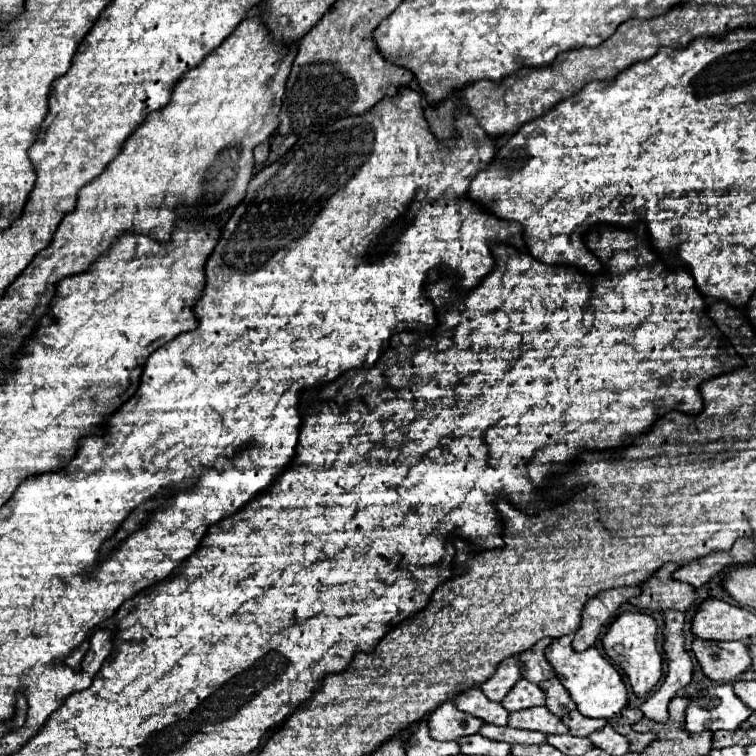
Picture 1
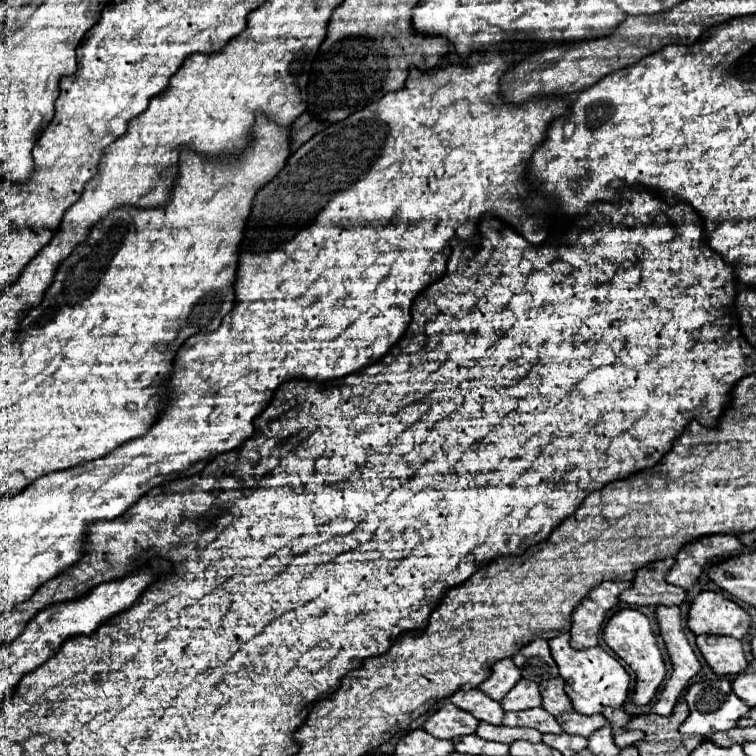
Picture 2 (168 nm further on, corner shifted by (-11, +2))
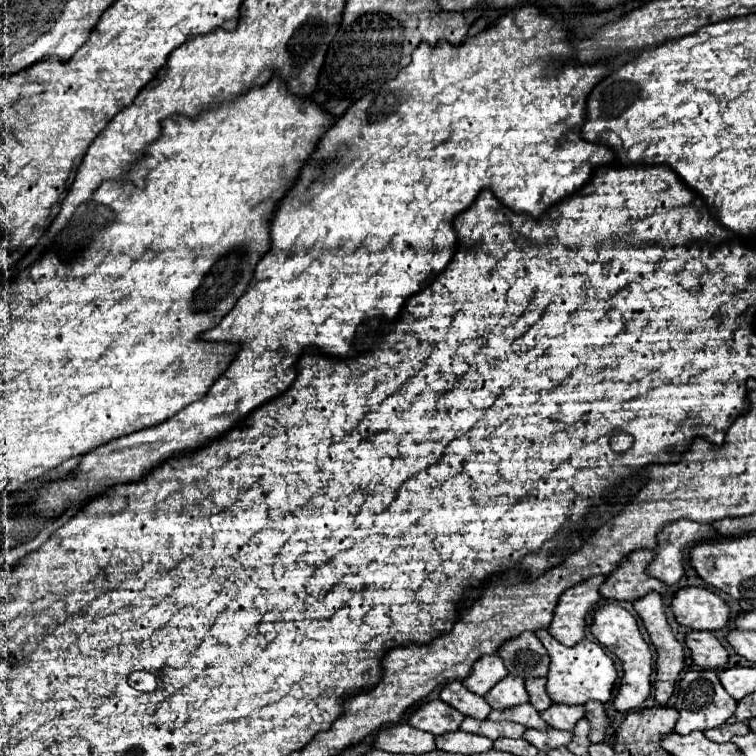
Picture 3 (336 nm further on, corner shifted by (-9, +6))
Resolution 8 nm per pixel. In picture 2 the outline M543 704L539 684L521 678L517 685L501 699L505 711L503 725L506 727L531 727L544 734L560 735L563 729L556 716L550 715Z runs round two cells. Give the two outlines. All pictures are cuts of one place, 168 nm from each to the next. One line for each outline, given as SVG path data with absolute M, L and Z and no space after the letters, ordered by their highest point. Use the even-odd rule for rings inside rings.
M521 678L517 685L501 699L505 712L519 712L525 709L542 707L543 697L539 692L539 684L530 679Z
M544 707L519 712L505 712L503 725L506 727L531 727L544 734L560 735L564 733L556 716L550 715Z

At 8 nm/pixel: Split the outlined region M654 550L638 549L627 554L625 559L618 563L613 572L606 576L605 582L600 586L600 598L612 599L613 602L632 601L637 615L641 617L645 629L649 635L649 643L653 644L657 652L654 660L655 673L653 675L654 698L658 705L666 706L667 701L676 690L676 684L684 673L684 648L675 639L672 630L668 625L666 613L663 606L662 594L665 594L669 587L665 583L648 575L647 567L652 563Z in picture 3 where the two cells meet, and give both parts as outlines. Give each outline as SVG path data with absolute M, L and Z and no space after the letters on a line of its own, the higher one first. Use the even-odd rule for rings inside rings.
M638 549L627 554L613 572L606 576L600 586L600 598L613 602L636 601L649 591L665 594L669 587L648 575L647 567L652 563L654 550Z
M649 591L647 595L641 597L641 599L636 599L633 602L633 607L637 611L637 615L641 617L645 629L649 635L649 643L653 644L655 651L657 652L656 658L654 660L655 673L653 675L653 690L654 698L658 705L666 706L667 701L672 696L673 692L676 690L676 684L680 680L681 675L684 673L684 648L683 645L675 639L672 630L668 625L666 619L666 613L664 610L662 601L662 594L655 591Z

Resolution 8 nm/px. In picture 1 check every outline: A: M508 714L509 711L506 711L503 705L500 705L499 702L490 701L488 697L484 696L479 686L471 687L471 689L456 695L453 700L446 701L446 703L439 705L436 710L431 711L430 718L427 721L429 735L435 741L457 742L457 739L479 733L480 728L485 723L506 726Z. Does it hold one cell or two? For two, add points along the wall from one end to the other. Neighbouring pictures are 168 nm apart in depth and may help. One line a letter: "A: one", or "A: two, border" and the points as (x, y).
A: two, border (452, 700), (460, 710), (467, 714), (472, 714), (484, 723)

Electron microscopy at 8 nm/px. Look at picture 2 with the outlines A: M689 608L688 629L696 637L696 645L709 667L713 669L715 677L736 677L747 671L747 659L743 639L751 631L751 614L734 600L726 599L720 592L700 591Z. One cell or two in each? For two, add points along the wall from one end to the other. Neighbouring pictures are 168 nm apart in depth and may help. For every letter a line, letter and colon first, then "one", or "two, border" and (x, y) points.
A: two, border (697, 636), (701, 633), (707, 633), (728, 635), (742, 640)

